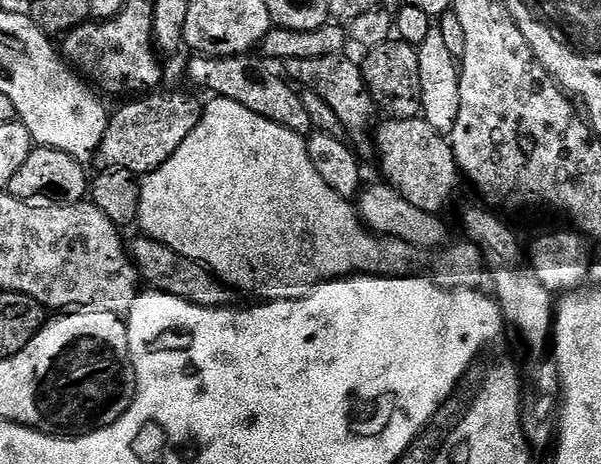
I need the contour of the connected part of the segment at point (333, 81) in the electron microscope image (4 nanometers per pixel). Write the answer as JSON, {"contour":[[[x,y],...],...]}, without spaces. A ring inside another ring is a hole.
{"contour":[[[342,53],[327,57],[287,59],[283,63],[286,71],[284,74],[304,90],[319,93],[319,97],[323,97],[323,101],[327,101],[327,105],[331,105],[335,117],[339,117],[339,121],[345,126],[348,142],[356,145],[355,150],[358,156],[365,157],[365,154],[368,151],[372,152],[375,147],[370,131],[375,123],[375,118],[373,119],[375,108],[371,93],[361,76],[360,66],[356,62],[352,63],[347,56],[348,54]]]}

